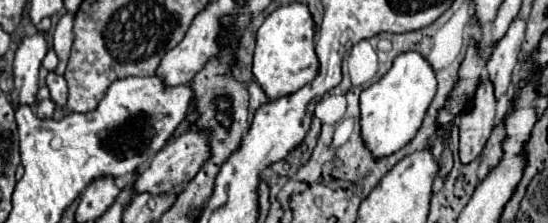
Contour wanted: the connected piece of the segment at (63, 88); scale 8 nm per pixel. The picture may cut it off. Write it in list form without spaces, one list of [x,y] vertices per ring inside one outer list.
[[[51,71],[47,75],[47,87],[51,91],[51,99],[57,105],[65,105],[65,101],[67,101],[67,83],[65,83],[65,77],[61,77],[55,71]]]

